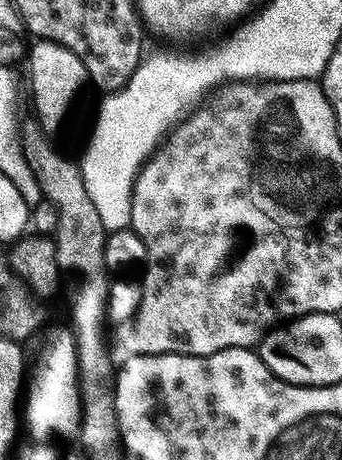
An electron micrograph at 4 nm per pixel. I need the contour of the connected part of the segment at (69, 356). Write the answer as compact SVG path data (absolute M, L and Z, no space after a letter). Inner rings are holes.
M47 327L41 333L42 341L38 344L38 353L32 356L32 367L28 372L28 383L24 388L24 428L30 431L31 441L54 442L57 436L77 437L82 426L82 399L78 393L78 355L73 331L69 327Z

